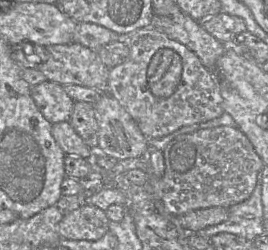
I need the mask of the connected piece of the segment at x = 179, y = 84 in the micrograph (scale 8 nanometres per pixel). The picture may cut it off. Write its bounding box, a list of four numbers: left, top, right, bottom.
[108,26,223,139]

